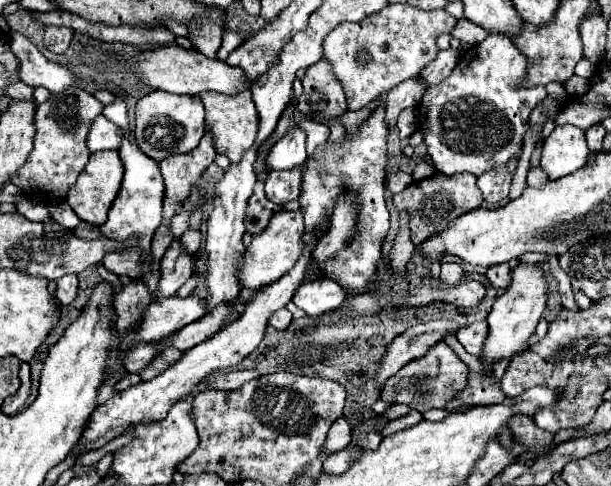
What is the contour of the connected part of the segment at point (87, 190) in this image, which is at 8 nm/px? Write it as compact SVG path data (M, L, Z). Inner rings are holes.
M107 150L107 152L95 152L91 154L87 168L81 172L81 176L77 178L77 184L73 184L73 188L67 194L67 202L73 208L73 212L89 222L89 224L97 224L101 226L107 220L107 212L109 206L113 204L119 186L121 186L121 176L123 176L123 164L119 160L117 150Z

